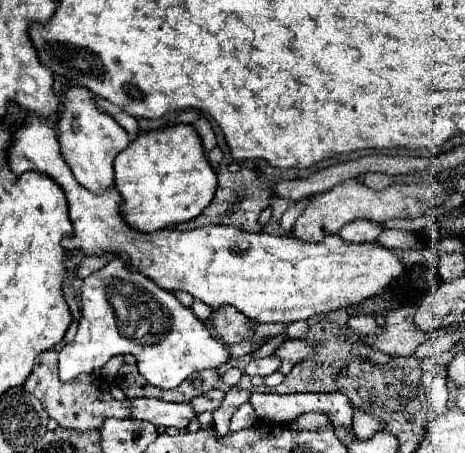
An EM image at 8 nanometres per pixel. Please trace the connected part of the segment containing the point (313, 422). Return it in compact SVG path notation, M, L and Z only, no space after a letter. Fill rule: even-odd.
M309 412L309 414L301 414L299 418L295 418L295 422L289 422L287 426L293 430L313 430L313 428L321 428L323 424L331 424L327 420L327 416L317 414L317 412Z

